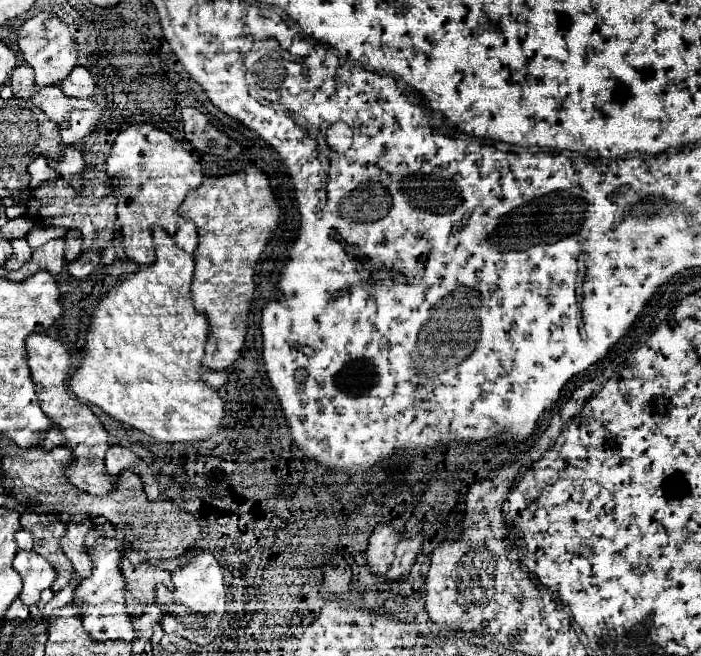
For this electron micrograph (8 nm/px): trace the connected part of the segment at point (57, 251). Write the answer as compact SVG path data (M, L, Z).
M53 239L45 245L41 245L37 251L33 251L31 261L23 269L19 269L17 273L11 273L11 275L27 277L27 275L31 275L35 271L41 271L41 269L49 271L51 275L57 275L65 267L63 251L65 251L65 241L63 239Z

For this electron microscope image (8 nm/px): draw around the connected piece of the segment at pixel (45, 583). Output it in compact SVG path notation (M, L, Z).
M19 551L17 557L13 559L13 569L21 575L23 579L23 589L19 599L25 605L37 605L39 603L39 595L43 589L51 587L53 579L55 579L55 569L51 567L51 563L41 557L39 553L31 551Z

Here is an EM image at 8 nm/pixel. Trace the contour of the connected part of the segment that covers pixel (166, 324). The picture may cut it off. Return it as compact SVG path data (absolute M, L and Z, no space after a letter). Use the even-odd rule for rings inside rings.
M153 227L153 245L155 245L155 263L147 265L147 267L139 267L139 271L129 273L129 275L121 275L117 279L117 285L113 289L109 289L109 293L99 301L99 305L95 307L95 311L91 313L91 323L87 327L87 335L85 335L85 347L83 347L83 359L79 363L79 367L73 371L71 379L69 379L69 387L71 391L87 401L93 403L97 407L101 407L107 415L111 415L113 419L127 423L139 431L143 431L145 435L157 439L157 441L165 441L165 443L187 443L187 441L195 441L195 439L207 439L211 435L215 435L225 419L225 401L219 397L219 391L213 387L207 387L199 375L201 375L201 359L203 359L203 349L207 343L207 319L205 315L197 313L189 295L189 287L191 287L191 279L193 279L193 255L181 251L173 239L169 237L169 233L161 227Z

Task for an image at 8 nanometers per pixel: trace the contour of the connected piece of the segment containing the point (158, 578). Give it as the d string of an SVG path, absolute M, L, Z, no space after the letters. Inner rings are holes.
M121 559L121 573L125 577L125 601L127 605L151 599L151 591L157 583L163 581L163 571L151 563L133 565L129 559Z

